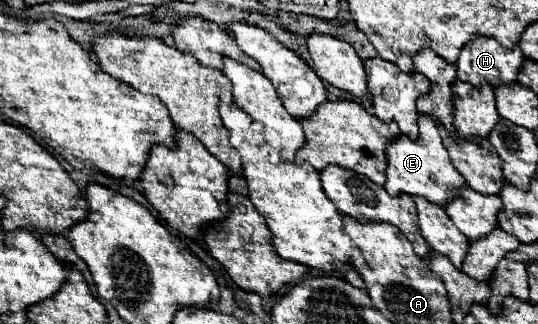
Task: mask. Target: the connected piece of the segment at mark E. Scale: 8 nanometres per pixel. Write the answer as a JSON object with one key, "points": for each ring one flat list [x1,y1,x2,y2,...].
{"points":[[419,115,417,125,419,125,419,137,415,141,411,141,405,135,399,135,393,141,389,141,385,151,387,153,385,189,389,195,399,193,421,195,427,197,431,203,441,205,445,203,445,199,449,199,449,195,453,195,453,191,457,191,457,183,465,183,465,179,461,179,457,169,451,165,447,149,433,119,429,119,429,115]]}

